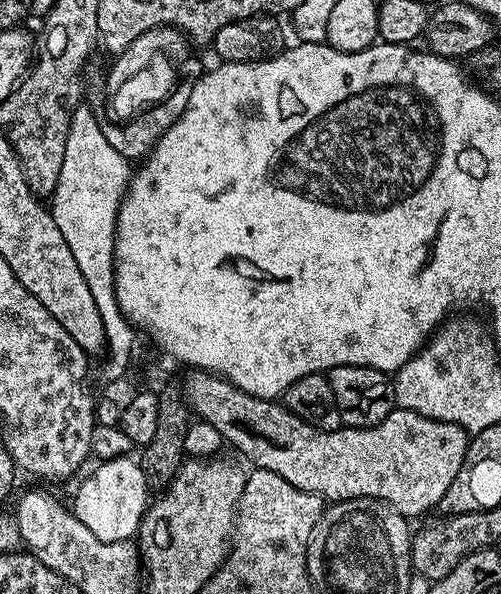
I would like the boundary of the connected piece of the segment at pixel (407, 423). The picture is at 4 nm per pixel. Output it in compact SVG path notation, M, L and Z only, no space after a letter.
M191 369L190 374L186 378L186 383L181 383L180 389L186 399L186 405L201 421L212 424L216 428L216 432L220 432L220 436L230 445L235 446L244 457L251 463L251 467L267 469L268 472L274 472L278 476L282 476L284 480L296 488L302 489L310 494L321 495L327 503L345 504L353 498L376 498L379 503L391 506L397 514L401 514L403 519L418 518L421 514L429 512L433 506L437 507L442 501L442 497L448 492L448 488L452 484L452 480L456 480L456 472L460 472L460 464L464 464L464 456L466 455L466 447L468 445L468 431L460 428L456 424L448 424L440 420L432 420L430 416L420 416L416 412L412 412L409 408L395 408L392 413L384 419L383 422L377 422L374 426L359 426L357 428L339 428L336 430L318 430L312 424L308 424L304 420L300 420L300 416L293 414L288 407L281 401L271 400L268 398L257 398L248 392L244 392L239 386L233 386L231 382L227 382L225 378L210 373L209 370Z

